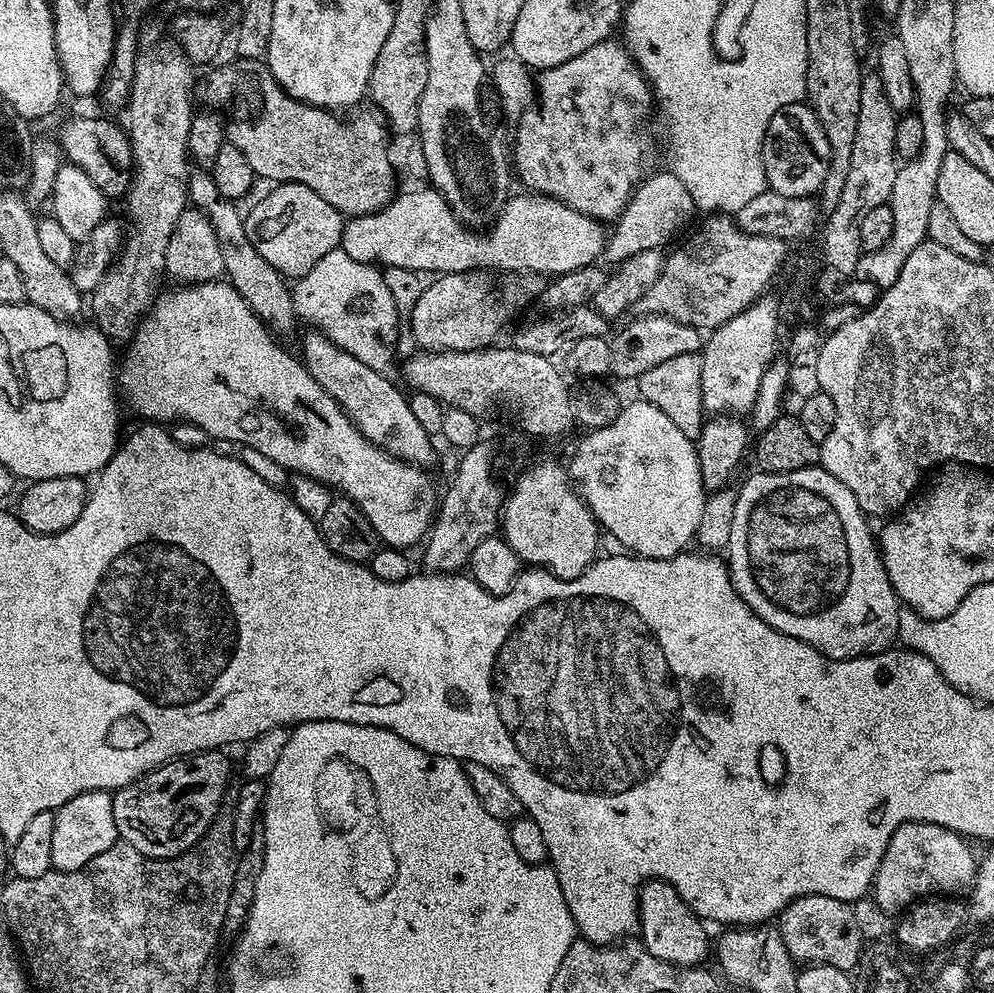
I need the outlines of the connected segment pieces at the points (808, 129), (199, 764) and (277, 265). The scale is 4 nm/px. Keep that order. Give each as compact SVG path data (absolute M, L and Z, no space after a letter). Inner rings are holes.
M807 103L787 104L770 118L762 142L762 166L766 185L778 194L815 197L830 166L830 142L826 142L826 130Z
M213 750L197 752L194 756L181 756L179 760L170 760L160 768L147 772L133 784L119 789L112 797L117 837L152 860L168 860L172 856L188 852L200 843L201 838L209 835L211 828L208 827L217 823L216 815L220 812L220 803L228 788L228 775L232 768L224 755L223 751Z
M277 183L269 188L272 189L244 216L246 238L250 238L254 250L258 250L258 254L262 254L262 258L266 258L266 262L270 262L270 266L274 266L274 270L278 270L281 276L285 278L305 276L318 261L326 258L326 254L340 247L346 217L344 213L334 210L334 206L326 202L326 198L318 198L318 194L310 190L310 186Z

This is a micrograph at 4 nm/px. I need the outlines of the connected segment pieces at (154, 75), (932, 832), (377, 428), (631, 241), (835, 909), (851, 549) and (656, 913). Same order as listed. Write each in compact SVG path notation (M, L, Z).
M169 39L152 40L141 43L134 66L132 88L129 90L126 103L128 124L126 131L132 147L132 185L128 187L126 203L128 216L132 219L132 232L127 233L122 246L122 253L117 257L104 280L90 293L92 299L92 316L95 327L99 328L109 341L131 341L136 325L151 309L152 301L157 295L156 275L164 272L164 255L170 242L170 234L174 234L174 226L178 226L178 218L189 207L188 177L190 175L190 157L188 155L188 135L190 122L194 115L192 108L192 71L193 65L178 44Z
M921 820L906 822L898 826L898 830L894 830L886 846L886 854L882 854L876 879L872 881L871 895L876 904L882 906L882 910L896 914L921 898L960 894L956 892L963 888L965 891L976 878L978 856L972 853L971 846L973 847L965 837L959 836L954 830L946 830L942 826Z
M308 330L304 336L304 369L338 402L338 406L354 422L354 426L372 444L389 452L396 460L404 460L417 468L431 469L436 460L436 448L432 445L433 433L422 430L422 426L414 419L410 411L408 396L396 389L392 380L383 376L380 368L366 366L366 362L358 362L354 354L342 350L322 332Z
M671 170L663 171L649 175L637 187L624 212L615 221L616 230L609 233L600 259L603 265L617 266L642 250L663 249L697 216L696 203L690 190L686 189L686 184Z
M800 896L780 913L778 927L786 950L790 950L797 965L825 964L846 973L860 960L860 951L866 947L862 930L854 919L852 904L829 896Z
M813 466L810 468L803 468L802 470L794 470L793 472L761 472L759 470L753 471L753 476L745 482L744 485L739 485L736 493L736 505L734 506L734 522L730 526L730 542L726 549L726 563L728 566L728 573L732 576L732 585L734 590L742 598L742 602L746 602L746 606L750 606L750 610L754 614L758 614L758 618L762 618L770 626L774 626L774 630L778 630L782 634L790 634L790 638L798 638L802 642L806 642L810 646L814 646L823 654L828 656L831 660L850 660L853 656L875 656L878 652L887 652L889 648L897 643L896 635L898 634L898 614L901 610L901 603L896 599L896 591L890 582L890 578L884 569L884 560L880 557L880 549L878 547L877 537L874 532L868 529L870 524L869 517L864 515L864 511L858 506L856 495L850 490L846 490L846 486L842 486L842 482L838 482L838 478L834 478L834 474L830 474L825 468Z
M648 880L640 888L640 926L639 939L644 948L654 958L667 964L676 964L679 968L694 968L705 963L704 959L710 956L710 940L705 921L697 916L686 902L674 890L674 886L665 880Z

